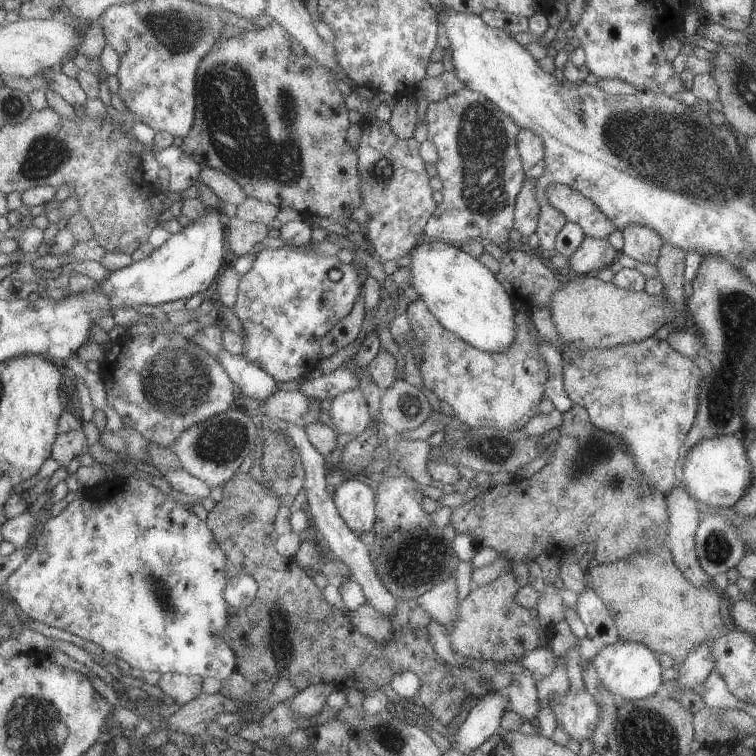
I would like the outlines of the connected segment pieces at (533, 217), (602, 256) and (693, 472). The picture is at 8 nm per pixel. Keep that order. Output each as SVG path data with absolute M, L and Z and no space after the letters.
M526 180L515 204L514 228L522 236L531 236L537 230L540 208L536 200L536 180Z
M585 237L574 254L568 257L568 272L575 276L596 275L601 269L615 263L620 255L610 244L608 237Z
M740 435L714 436L710 440L702 440L698 442L698 446L684 454L677 478L686 492L692 494L703 506L733 508L746 494L752 482L752 468L746 456L746 444L740 439Z

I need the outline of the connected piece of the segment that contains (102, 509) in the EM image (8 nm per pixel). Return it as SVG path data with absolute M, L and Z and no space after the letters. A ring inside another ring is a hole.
M124 476L105 481L95 490L71 496L64 512L54 518L50 517L46 521L42 533L37 539L36 548L30 557L10 574L6 582L7 594L13 598L12 602L15 606L19 606L34 621L68 631L84 640L92 640L105 652L127 662L130 667L141 670L145 675L151 672L161 675L182 673L200 676L202 679L214 678L221 682L226 680L232 672L237 670L236 654L224 639L226 626L230 624L231 607L224 599L224 591L228 583L228 578L226 578L226 562L228 560L207 522L198 518L192 508L186 508L184 504L180 503L141 478L126 478Z

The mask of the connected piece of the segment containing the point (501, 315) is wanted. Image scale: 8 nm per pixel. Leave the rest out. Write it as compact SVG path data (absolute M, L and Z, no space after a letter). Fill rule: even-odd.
M424 238L412 252L409 265L411 282L428 310L450 333L478 350L502 354L518 338L515 301L478 258L461 250L460 245Z

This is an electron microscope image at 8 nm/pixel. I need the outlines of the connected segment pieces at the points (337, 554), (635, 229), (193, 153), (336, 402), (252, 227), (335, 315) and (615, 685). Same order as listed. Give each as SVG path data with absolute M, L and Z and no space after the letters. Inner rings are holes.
M288 423L288 428L282 433L290 440L292 446L298 450L306 472L303 490L306 492L306 504L308 504L310 514L312 514L310 527L315 528L317 532L322 534L322 538L326 540L326 544L328 544L328 548L330 548L333 558L343 562L348 569L350 569L352 573L351 579L361 587L362 595L369 605L396 624L396 608L398 608L398 602L396 598L384 588L382 580L377 576L375 567L373 566L373 560L369 554L370 547L367 547L359 536L346 526L344 520L338 513L332 496L326 492L326 487L329 485L326 482L328 468L325 457L312 446L312 442L308 439L304 427Z
M626 226L623 230L625 246L621 254L642 264L657 265L663 242L656 230L646 226Z
M274 22L274 24L266 26L266 28L257 27L256 30L237 30L236 35L232 38L219 39L212 46L212 50L198 64L195 118L190 134L183 139L184 144L181 146L181 150L201 168L214 168L232 178L239 186L242 186L247 198L274 204L280 209L284 207L292 208L307 217L321 216L344 225L346 220L350 220L354 210L362 207L362 182L360 174L358 174L358 154L346 142L346 135L351 126L351 121L348 118L349 113L345 103L345 96L338 90L336 78L326 68L322 68L314 58L310 58L307 54L298 56L298 54L292 52L292 48L290 48L292 40L290 38L292 36L288 34L288 30L284 30L284 26L280 22Z
M360 388L356 390L346 390L342 394L338 394L334 399L325 405L330 412L331 427L338 436L342 434L349 434L353 437L358 437L364 433L372 425L372 416L370 416L370 408L368 408L368 402L362 394Z
M230 218L228 220L228 242L229 248L236 254L242 257L256 246L260 244L270 231L270 226L263 223L250 223L241 220L240 218Z
M288 247L262 250L256 256L252 269L239 278L238 298L234 302L234 314L243 326L243 356L282 383L300 379L316 370L322 360L320 341L351 313L356 299L363 292L359 273L353 264L344 264L336 255L316 254L314 250L308 250L307 253L294 252ZM332 269L340 270L343 274L338 282L332 282L328 277ZM325 292L334 295L332 305L323 303L322 295Z
M624 642L603 646L593 658L594 670L600 686L610 692L617 701L636 702L663 691L662 666L658 654L644 643Z

